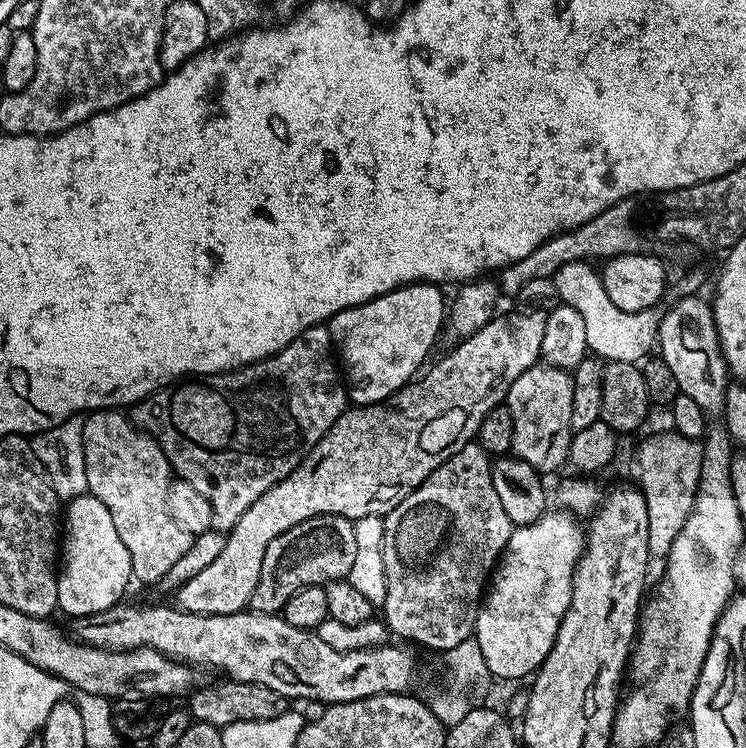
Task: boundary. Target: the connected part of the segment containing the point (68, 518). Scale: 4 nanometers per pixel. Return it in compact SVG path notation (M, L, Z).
M85 494L67 501L66 515L62 520L62 563L58 568L56 581L58 582L57 609L65 612L68 618L77 616L93 616L99 612L105 612L108 608L115 608L117 604L125 599L124 591L128 588L128 580L133 579L132 567L130 566L130 550L118 538L118 530L114 521L110 519L110 510L98 502L90 494Z

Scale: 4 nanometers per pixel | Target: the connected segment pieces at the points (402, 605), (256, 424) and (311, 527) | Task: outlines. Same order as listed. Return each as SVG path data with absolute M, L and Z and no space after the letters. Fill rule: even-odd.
M476 442L462 446L462 450L442 462L430 478L394 504L383 517L383 522L382 562L386 570L386 598L382 605L382 619L388 625L389 633L393 637L401 636L396 637L401 641L433 648L437 654L448 652L472 638L486 585L514 527L510 518L506 518L506 509L494 490L489 453Z
M323 323L313 324L306 331L300 332L298 338L294 338L294 342L290 342L290 346L278 350L278 354L274 354L270 358L257 360L255 364L245 364L244 367L235 369L234 374L216 375L216 396L226 404L226 408L230 412L230 422L212 422L212 424L210 422L200 422L194 416L190 416L190 406L188 406L188 410L184 410L186 414L182 414L182 404L180 404L182 400L176 400L175 390L178 390L178 382L173 383L171 386L165 386L159 392L154 392L146 399L139 400L137 404L131 405L130 419L137 428L141 428L160 443L166 458L172 463L173 473L179 479L185 480L190 486L194 486L194 490L198 490L198 494L202 494L210 502L212 507L212 528L225 534L236 525L238 518L242 518L242 514L246 514L246 510L250 510L250 506L254 506L254 502L258 502L258 498L262 494L266 494L266 490L270 490L270 486L282 482L282 478L286 478L286 474L293 472L304 461L306 454L310 454L312 447L328 433L330 426L346 411L346 405L349 403L346 384L342 379L337 357L334 355L332 335L328 333L327 327Z
M315 516L306 518L306 522L298 522L298 526L290 526L286 534L278 534L278 538L266 546L266 558L262 558L262 574L258 574L258 586L254 586L248 608L254 612L280 614L286 602L290 602L298 590L306 590L306 586L325 586L334 580L345 579L350 574L350 566L354 566L354 557L358 551L358 542L354 539L355 529L355 523L345 516Z

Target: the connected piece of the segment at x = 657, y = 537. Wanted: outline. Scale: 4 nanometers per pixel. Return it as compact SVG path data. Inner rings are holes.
M675 430L648 436L636 452L636 480L646 500L648 519L649 557L667 557L678 530L686 526L686 518L692 513L696 501L696 488L700 485L700 467L704 449L701 441L680 436Z

